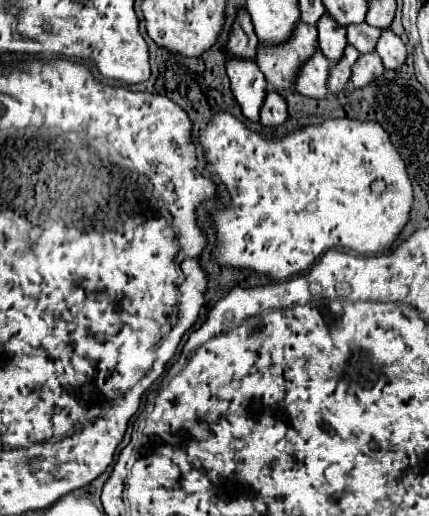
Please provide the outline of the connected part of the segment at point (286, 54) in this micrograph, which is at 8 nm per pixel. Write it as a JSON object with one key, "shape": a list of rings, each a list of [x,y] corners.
{"shape":[[[297,22],[289,40],[275,46],[257,46],[255,62],[273,88],[293,88],[297,66],[317,48],[317,30],[305,22]]]}

